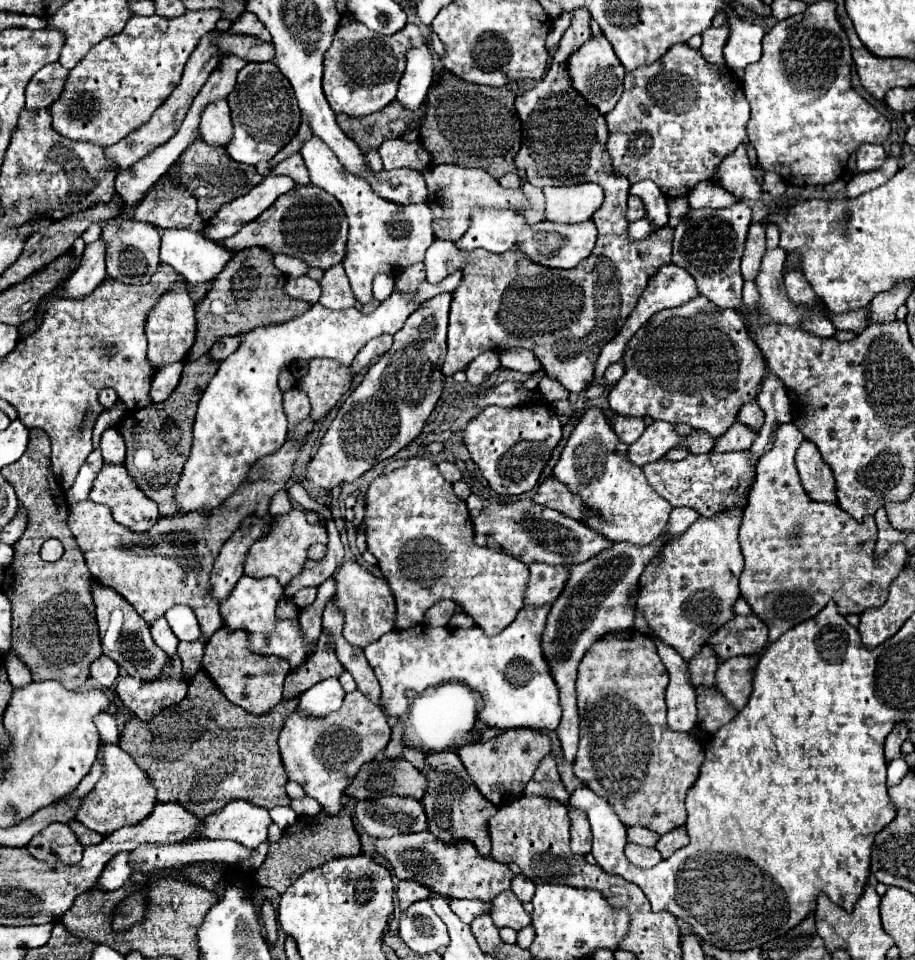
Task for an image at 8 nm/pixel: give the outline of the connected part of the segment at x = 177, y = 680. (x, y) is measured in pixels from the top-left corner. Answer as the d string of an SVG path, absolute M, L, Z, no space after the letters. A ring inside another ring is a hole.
M174 656L170 658L172 668L168 674L162 674L156 682L138 682L132 676L118 678L116 682L116 692L126 710L140 718L142 722L152 720L158 712L164 708L176 706L180 700L184 700L188 692L188 684L182 680L182 664L180 658Z

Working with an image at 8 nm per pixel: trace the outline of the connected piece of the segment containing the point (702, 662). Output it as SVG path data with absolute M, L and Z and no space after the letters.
M702 648L702 652L690 660L690 680L692 686L714 686L716 684L716 668L720 664L720 658L712 652L712 648Z

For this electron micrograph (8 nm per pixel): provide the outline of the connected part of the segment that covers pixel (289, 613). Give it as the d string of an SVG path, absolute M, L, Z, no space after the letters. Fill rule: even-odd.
M286 598L286 600L282 600L280 606L278 606L278 614L280 614L280 618L282 618L282 616L284 616L284 618L294 618L294 616L298 616L298 608L296 608L296 604L294 604L290 598Z

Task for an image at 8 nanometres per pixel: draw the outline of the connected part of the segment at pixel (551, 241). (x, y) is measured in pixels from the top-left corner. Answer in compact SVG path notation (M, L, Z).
M478 208L472 216L472 226L468 228L466 236L456 242L456 246L460 250L474 250L476 248L484 248L496 254L504 254L508 250L520 250L522 254L528 256L528 260L548 266L548 268L576 268L584 258L590 256L592 248L596 246L596 226L592 220L588 222L580 222L580 224L556 224L556 222L548 222L542 220L534 226L526 224L524 218L512 210L486 210L486 208Z

